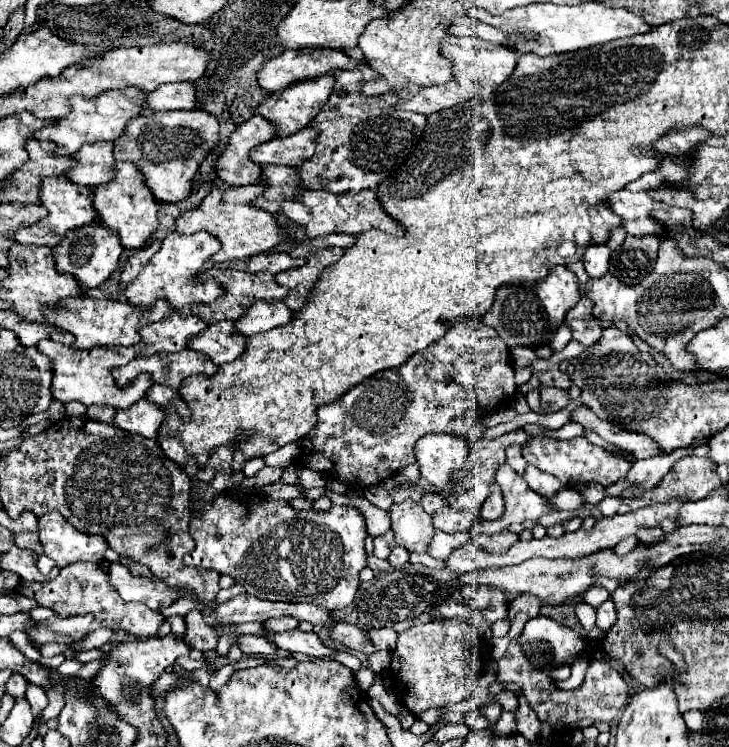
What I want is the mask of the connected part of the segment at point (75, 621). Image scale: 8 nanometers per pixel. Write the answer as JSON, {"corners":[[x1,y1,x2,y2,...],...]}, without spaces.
{"corners":[[77,615,77,617,51,617,51,619,45,619,41,621,41,625,37,625,37,629,29,629,27,637,29,641,37,643,37,645,43,645,43,643,73,643,73,641,79,641,85,637,87,629,89,629,89,623,91,623,91,617,89,615]]}

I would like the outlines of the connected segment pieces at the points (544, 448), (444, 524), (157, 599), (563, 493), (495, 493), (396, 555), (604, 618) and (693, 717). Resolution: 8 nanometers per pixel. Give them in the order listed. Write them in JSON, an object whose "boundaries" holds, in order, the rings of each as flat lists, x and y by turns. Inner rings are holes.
{"boundaries":[[[531,437,529,445,523,445,523,457,525,457,527,463,539,467,543,473,549,473,549,475,557,477,563,487,569,483,569,475,567,473,573,473,573,477,577,477,577,485,599,483,599,485,607,487,607,485,617,483,619,479,623,479,627,475,629,467,631,467,623,457,611,455,611,453,603,451,601,447,589,443,587,439,559,441,559,439,551,439,551,437],[533,459,537,459,537,463,533,463]],[[445,507,443,511,433,515,433,527,441,529,445,533,459,533,467,531,475,519,475,513,465,511,453,511,451,507]],[[111,563,109,565,109,581,115,587,115,591,123,597,123,601,135,601,145,603,149,609,159,611,169,605,173,605,181,593,187,593,189,589,173,589,165,581,159,581,157,577,145,579,145,577,133,577,125,565]],[[561,489,561,491,557,491,551,499,547,499,547,503,551,507,563,509,563,511,573,511,573,509,585,505,583,497,577,491,573,491,573,489]],[[493,483,491,491,489,491,489,497,483,503,481,517,487,519,487,521,495,521,501,515,503,515,503,493,501,493,501,487,497,483]],[[395,547,391,551,391,555,387,557,387,561,393,565,393,567,403,567,407,561,409,561,409,551,403,549,403,547]],[[609,599,609,601,605,601,605,603,597,609,597,627,599,627,603,633,607,633,607,631,615,625,615,621,617,621,615,605,613,605,613,601]],[[685,711,683,713,683,719,685,719,685,723,687,723,687,727,691,731,701,729,701,725,703,725,703,715,699,711]]]}

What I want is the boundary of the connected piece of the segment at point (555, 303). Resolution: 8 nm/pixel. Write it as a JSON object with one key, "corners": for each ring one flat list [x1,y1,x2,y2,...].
{"corners":[[553,267,549,275,541,281,523,281,523,283,511,283,501,285,497,289,495,307,487,313,485,321,487,325,495,327,497,335,509,345,525,345,529,349,539,349,543,345,549,345,549,337,557,331,557,327,563,323,565,313,581,299,579,283,575,273,571,273,567,267]]}

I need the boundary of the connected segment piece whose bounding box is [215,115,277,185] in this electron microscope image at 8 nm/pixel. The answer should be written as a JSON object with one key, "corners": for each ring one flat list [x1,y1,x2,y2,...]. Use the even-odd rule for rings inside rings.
{"corners":[[253,115,249,121,241,123,225,145,225,151,215,161,215,173,227,185,251,185,261,181,261,167,249,161,249,151,263,141,277,135,275,127,269,125,261,115]]}

